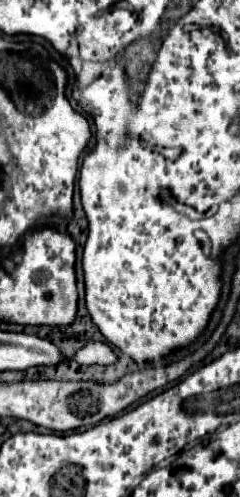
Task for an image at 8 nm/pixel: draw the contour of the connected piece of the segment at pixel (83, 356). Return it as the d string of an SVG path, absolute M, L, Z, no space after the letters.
M89 342L75 354L75 360L85 366L109 366L117 360L117 356L105 342Z

